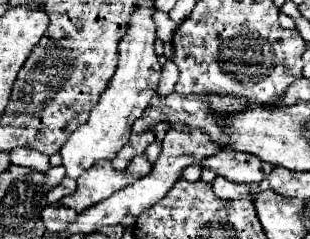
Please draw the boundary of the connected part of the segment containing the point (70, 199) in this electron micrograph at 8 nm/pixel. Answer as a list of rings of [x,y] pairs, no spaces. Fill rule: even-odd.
[[[145,156],[133,158],[133,162],[121,172],[117,172],[109,160],[97,162],[93,168],[89,168],[85,174],[77,178],[79,184],[75,194],[61,198],[59,204],[73,208],[77,210],[77,214],[81,214],[81,210],[87,210],[89,206],[101,202],[103,198],[109,198],[117,190],[123,190],[125,186],[133,184],[149,170],[151,170],[151,162]]]

